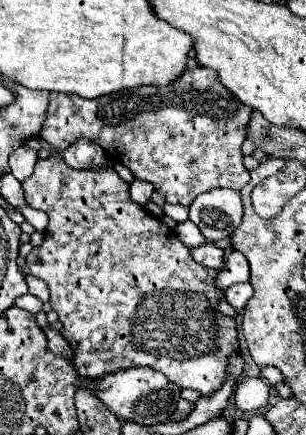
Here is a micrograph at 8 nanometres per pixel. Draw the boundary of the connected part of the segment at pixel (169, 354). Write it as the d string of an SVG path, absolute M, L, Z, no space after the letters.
M52 154L50 158L36 162L34 174L22 182L22 188L24 188L24 194L26 194L26 202L32 208L42 210L42 212L48 214L48 226L46 226L46 232L44 232L44 242L40 246L32 248L32 252L26 256L26 266L20 272L24 276L36 276L36 278L40 278L40 280L44 280L48 284L52 310L58 314L58 318L60 318L60 322L64 326L60 334L68 340L68 344L74 350L74 368L76 368L76 372L80 376L84 376L84 378L100 378L102 374L110 374L110 372L116 372L116 370L148 366L148 368L154 368L154 370L166 374L180 388L198 390L202 396L208 396L208 394L216 392L226 380L228 356L238 350L234 318L222 316L216 310L218 300L224 296L224 292L214 286L214 276L218 274L218 270L212 270L208 266L200 266L198 262L194 262L194 258L190 256L188 246L178 240L176 232L170 230L160 218L154 218L144 206L136 204L130 198L130 186L112 168L74 170L62 160L60 154Z

